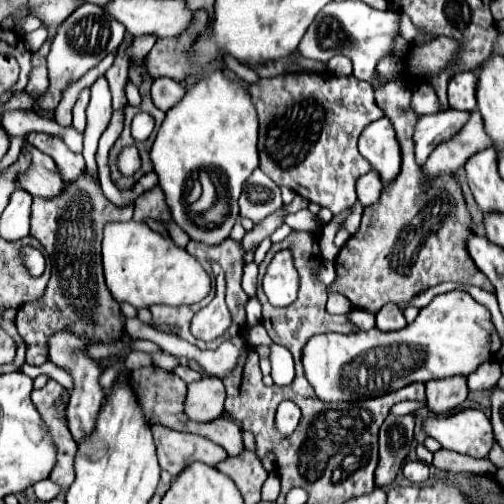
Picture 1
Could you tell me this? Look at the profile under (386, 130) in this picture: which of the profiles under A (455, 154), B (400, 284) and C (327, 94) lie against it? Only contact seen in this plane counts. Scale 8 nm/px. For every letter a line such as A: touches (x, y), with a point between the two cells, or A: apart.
A: apart
B: touches (399, 147)
C: touches (358, 138)

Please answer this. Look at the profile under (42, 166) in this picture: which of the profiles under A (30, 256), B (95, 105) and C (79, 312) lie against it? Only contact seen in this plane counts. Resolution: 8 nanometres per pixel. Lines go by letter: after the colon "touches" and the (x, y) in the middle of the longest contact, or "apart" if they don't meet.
A: apart
B: apart
C: touches (52, 197)

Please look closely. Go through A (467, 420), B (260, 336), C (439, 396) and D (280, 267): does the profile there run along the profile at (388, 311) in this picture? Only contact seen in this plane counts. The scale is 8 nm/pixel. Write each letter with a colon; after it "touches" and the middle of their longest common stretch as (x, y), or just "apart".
A: apart
B: apart
C: apart
D: apart

